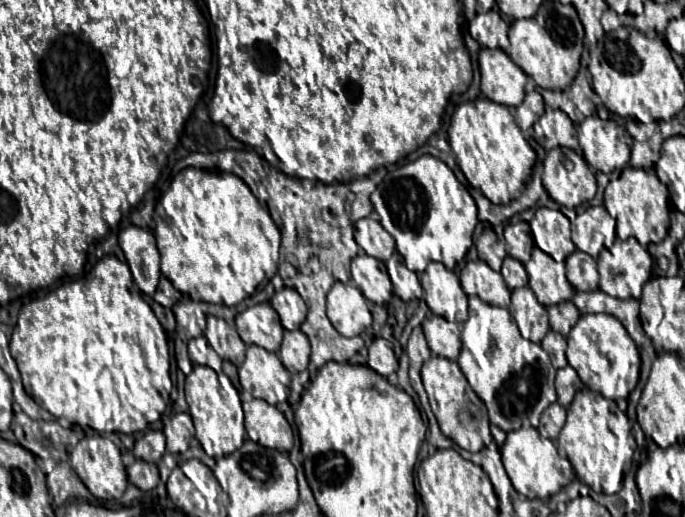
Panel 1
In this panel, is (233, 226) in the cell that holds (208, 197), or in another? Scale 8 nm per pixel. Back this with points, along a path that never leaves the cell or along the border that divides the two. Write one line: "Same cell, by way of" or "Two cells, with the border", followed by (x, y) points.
Same cell, by way of (222, 211)

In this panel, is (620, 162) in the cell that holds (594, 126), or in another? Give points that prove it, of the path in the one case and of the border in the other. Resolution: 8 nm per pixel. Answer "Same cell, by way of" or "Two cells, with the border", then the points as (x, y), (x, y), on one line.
Same cell, by way of (599, 127), (616, 157)

